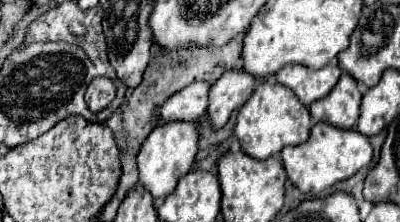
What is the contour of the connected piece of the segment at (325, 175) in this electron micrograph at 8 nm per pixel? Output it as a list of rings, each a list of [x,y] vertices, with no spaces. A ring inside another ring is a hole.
[[[317,123],[311,129],[309,139],[303,145],[287,147],[281,151],[283,167],[287,171],[289,181],[303,193],[321,193],[329,189],[331,185],[353,177],[361,167],[369,165],[373,157],[373,147],[369,143],[369,137],[361,135],[355,129],[337,129],[329,123]]]

